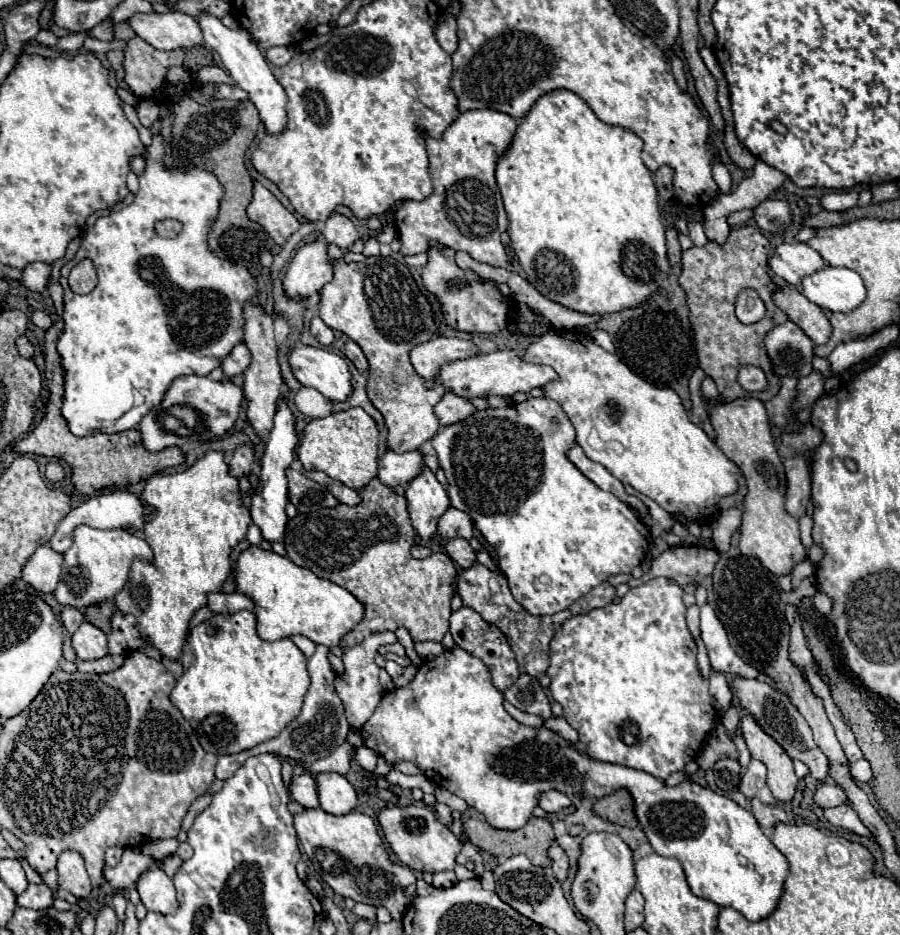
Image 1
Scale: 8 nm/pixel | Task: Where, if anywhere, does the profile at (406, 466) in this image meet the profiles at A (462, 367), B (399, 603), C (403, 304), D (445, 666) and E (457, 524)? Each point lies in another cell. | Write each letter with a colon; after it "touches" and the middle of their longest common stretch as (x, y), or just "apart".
A: apart
B: touches (384, 483)
C: touches (404, 451)
D: apart
E: apart

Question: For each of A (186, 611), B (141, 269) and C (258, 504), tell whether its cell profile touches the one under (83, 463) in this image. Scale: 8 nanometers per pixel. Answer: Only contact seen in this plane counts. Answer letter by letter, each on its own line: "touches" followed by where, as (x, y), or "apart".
A: touches (156, 473)
B: touches (61, 356)
C: apart

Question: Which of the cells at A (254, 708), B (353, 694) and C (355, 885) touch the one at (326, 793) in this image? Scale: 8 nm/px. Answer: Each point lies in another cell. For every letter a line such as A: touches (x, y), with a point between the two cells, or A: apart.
A: apart
B: apart
C: touches (333, 814)

